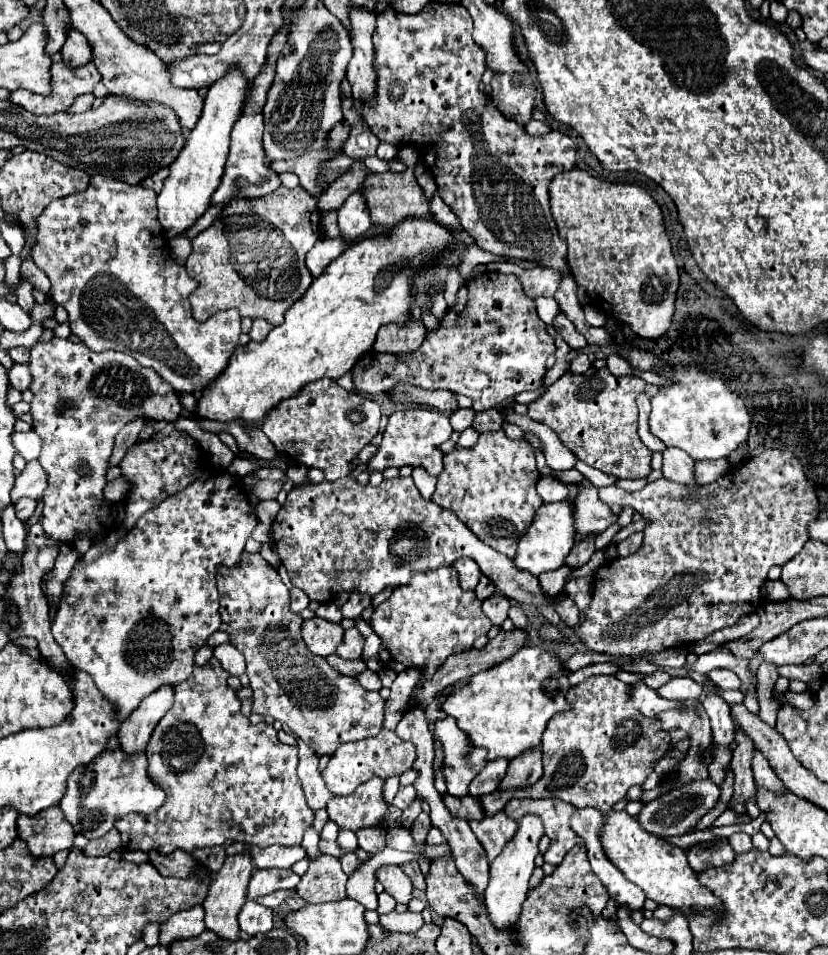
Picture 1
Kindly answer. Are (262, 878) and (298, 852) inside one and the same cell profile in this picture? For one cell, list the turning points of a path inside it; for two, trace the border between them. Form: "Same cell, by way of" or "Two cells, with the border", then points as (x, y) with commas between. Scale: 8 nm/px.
Two cells, with the border (256, 868), (290, 869)

